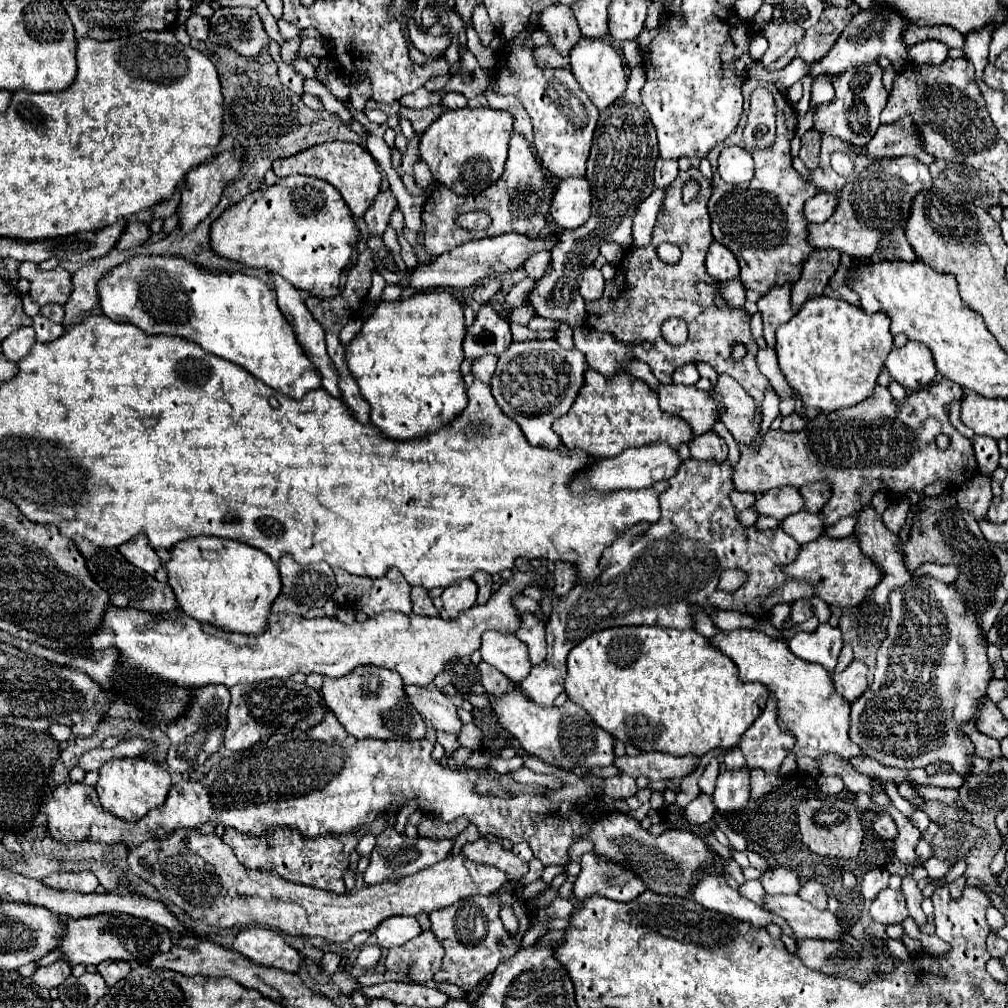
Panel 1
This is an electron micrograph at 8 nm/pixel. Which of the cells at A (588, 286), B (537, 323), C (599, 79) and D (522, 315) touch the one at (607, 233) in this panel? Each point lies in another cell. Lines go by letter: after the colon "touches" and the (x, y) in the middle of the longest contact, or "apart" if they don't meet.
A: touches (581, 281)
B: touches (547, 318)
C: touches (617, 98)
D: touches (531, 306)

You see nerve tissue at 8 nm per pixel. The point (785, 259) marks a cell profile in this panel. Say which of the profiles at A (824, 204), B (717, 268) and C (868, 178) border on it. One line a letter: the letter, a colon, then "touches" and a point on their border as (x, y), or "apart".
A: touches (804, 206)
B: touches (733, 255)
C: touches (808, 237)

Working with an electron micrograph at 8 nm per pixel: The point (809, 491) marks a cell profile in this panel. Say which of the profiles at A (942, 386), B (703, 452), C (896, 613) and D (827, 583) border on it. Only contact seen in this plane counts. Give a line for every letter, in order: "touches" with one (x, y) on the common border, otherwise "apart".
A: touches (823, 482)
B: apart
C: apart
D: apart

